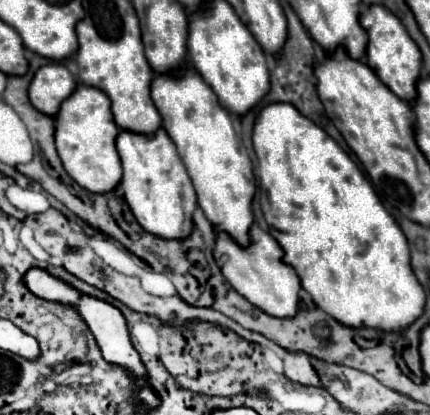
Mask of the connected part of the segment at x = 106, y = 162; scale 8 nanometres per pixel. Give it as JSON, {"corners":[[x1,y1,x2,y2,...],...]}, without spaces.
{"corners":[[78,86,62,104,56,120,56,150,66,168,66,172,76,180,82,188,104,194,116,188,122,178,122,164,116,152,116,136,118,126,114,124,114,116,110,112,110,98,92,86]]}

